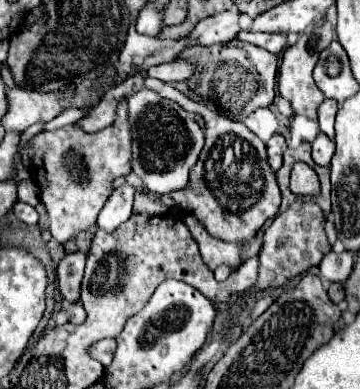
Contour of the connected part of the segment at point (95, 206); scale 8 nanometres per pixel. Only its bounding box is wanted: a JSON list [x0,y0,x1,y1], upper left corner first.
[29,97,131,243]

